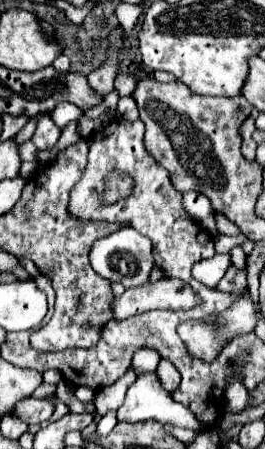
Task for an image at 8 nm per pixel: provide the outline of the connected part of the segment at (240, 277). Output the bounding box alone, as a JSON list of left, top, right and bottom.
[217,265,247,293]

